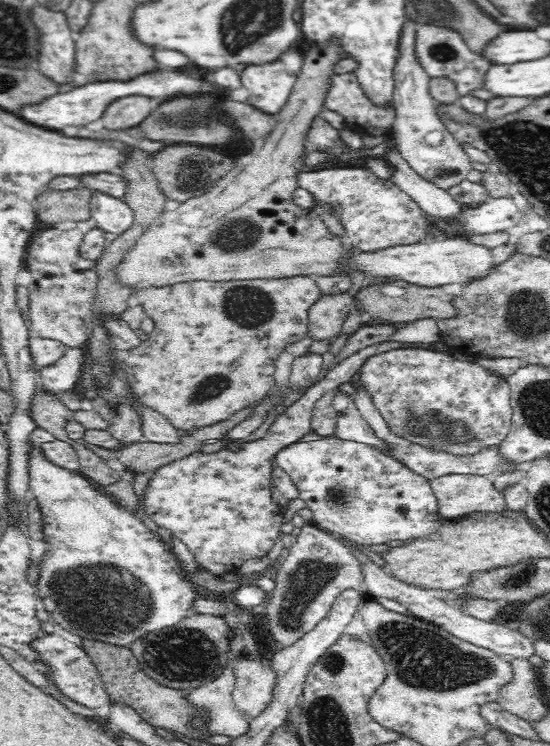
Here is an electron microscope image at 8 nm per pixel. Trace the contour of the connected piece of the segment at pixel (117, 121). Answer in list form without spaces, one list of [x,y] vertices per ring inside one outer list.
[[[128,96],[109,104],[102,121],[109,130],[126,131],[138,127],[152,113],[150,98],[146,96]]]

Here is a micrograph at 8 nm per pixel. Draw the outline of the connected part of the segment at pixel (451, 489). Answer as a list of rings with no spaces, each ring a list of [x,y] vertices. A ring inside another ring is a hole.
[[[445,474],[430,479],[430,484],[444,519],[472,512],[506,511],[505,498],[496,490],[489,476]]]

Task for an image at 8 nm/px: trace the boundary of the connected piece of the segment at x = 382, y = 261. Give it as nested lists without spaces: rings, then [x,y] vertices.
[[[463,237],[436,239],[429,242],[422,240],[414,244],[374,250],[372,253],[358,252],[352,261],[356,267],[364,269],[364,273],[370,278],[401,280],[411,285],[428,288],[476,281],[476,278],[483,278],[494,268],[492,250],[484,248],[483,245],[470,244],[470,241]]]

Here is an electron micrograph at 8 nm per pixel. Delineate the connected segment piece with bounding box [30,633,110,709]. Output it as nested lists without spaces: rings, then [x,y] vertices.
[[[41,633],[30,643],[30,647],[38,651],[38,661],[46,665],[46,673],[42,674],[60,690],[61,694],[91,709],[110,704],[98,670],[82,646],[63,639],[55,633]]]

